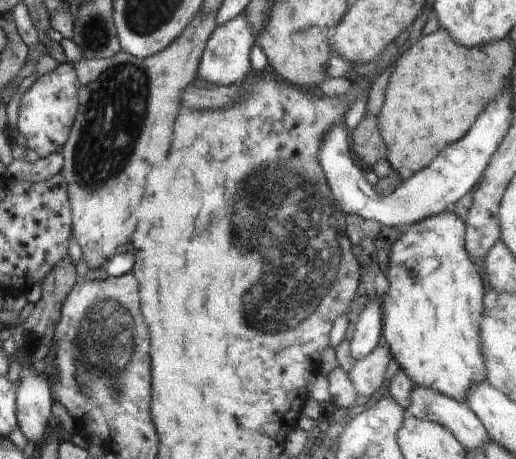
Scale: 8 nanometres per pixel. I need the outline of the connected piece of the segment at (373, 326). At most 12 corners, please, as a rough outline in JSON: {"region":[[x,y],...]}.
{"region":[[381,297],[363,307],[349,341],[352,357],[364,359],[382,336]]}

